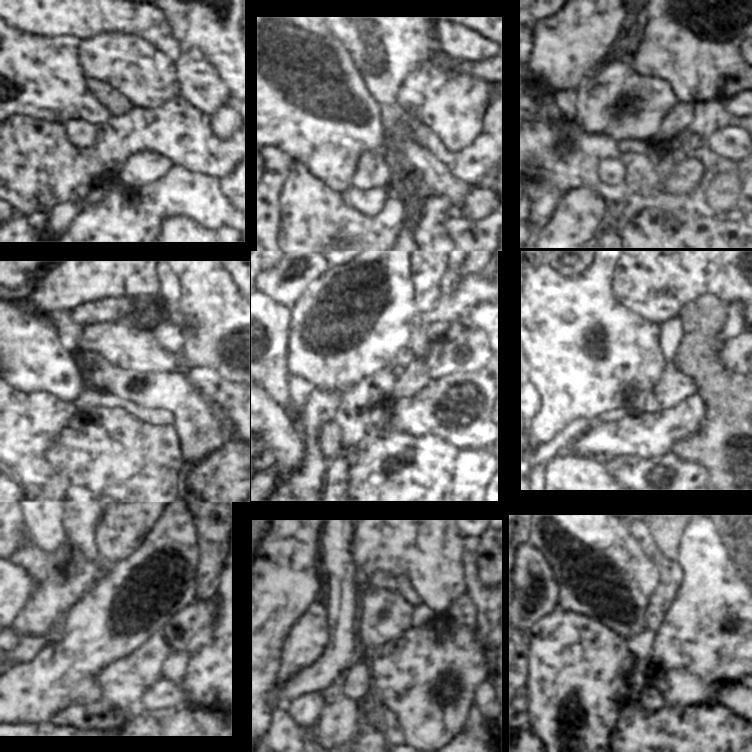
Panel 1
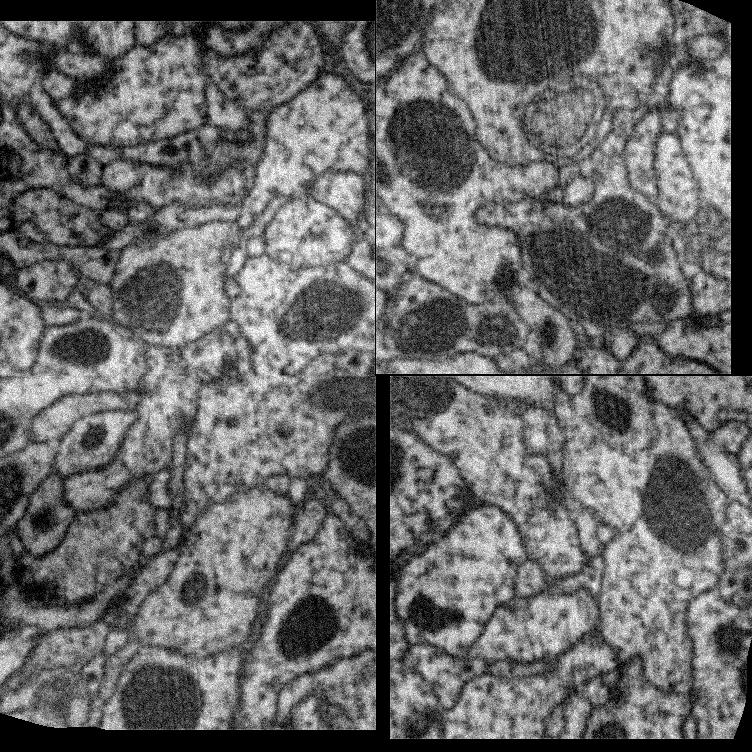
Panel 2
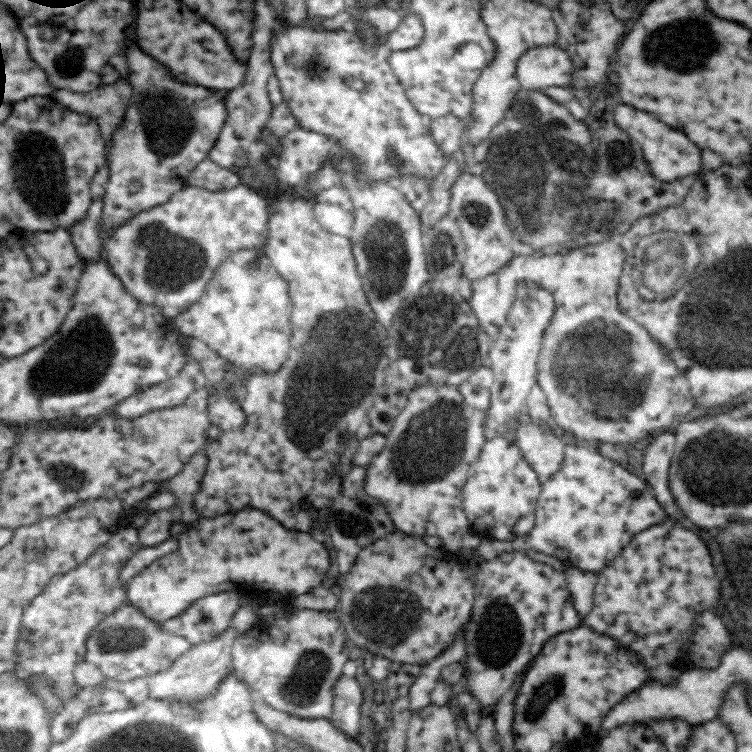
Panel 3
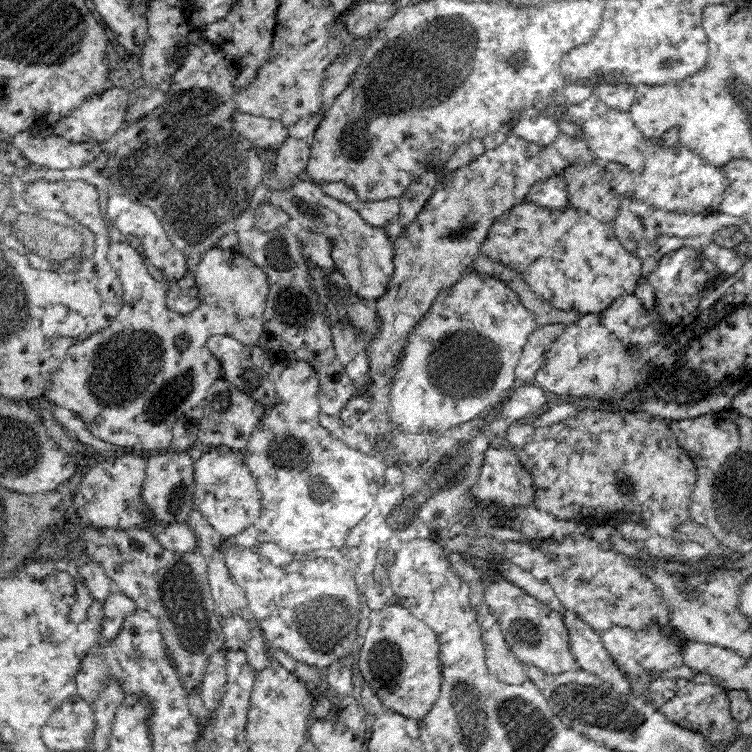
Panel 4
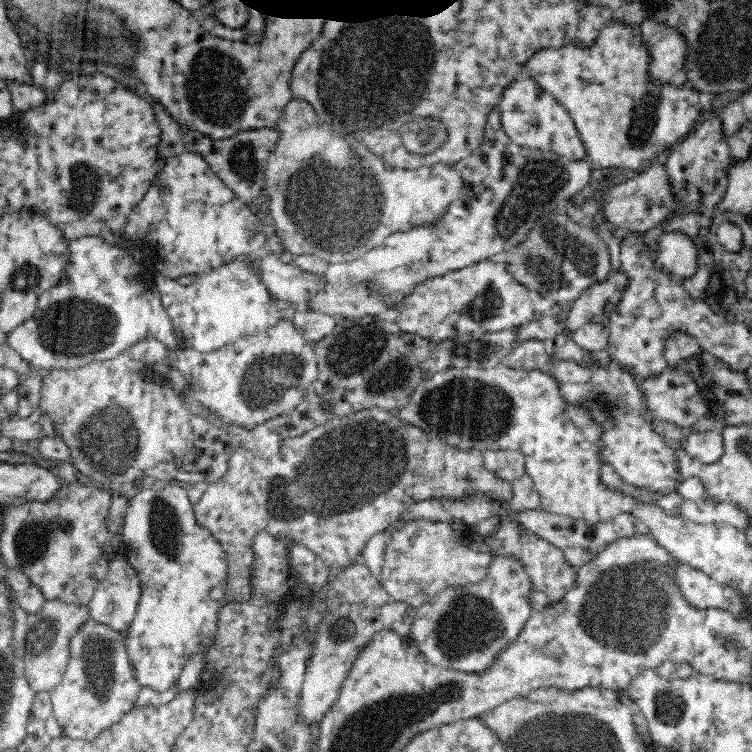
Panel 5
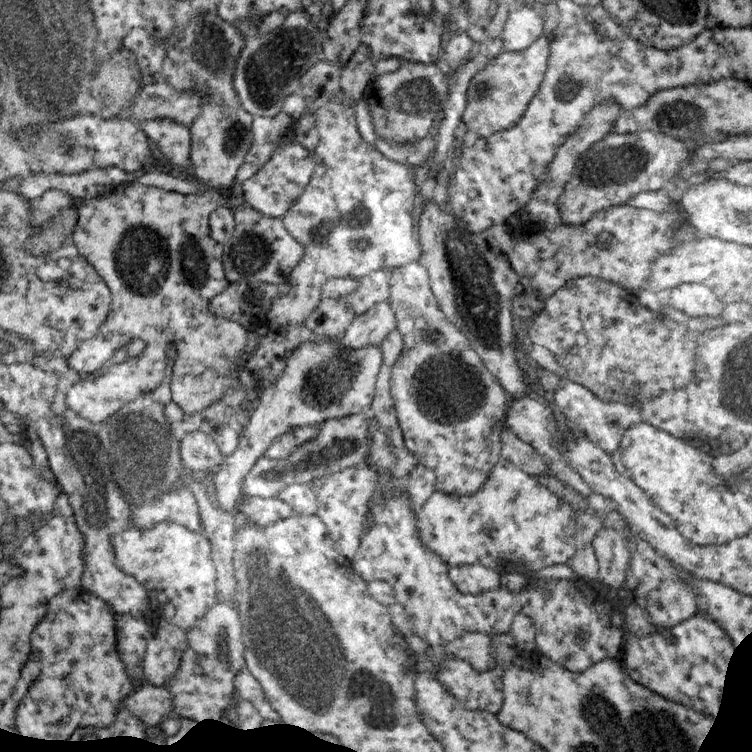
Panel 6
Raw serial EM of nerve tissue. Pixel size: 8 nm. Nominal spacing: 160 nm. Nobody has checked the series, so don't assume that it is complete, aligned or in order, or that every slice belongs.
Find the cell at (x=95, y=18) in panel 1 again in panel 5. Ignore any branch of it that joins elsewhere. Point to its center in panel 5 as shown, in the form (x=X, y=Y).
(x=719, y=722)

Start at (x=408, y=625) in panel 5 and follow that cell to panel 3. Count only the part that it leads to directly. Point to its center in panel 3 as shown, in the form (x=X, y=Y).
(x=176, y=392)

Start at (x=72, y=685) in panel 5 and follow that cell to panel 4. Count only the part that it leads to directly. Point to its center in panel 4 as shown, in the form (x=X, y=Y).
(x=631, y=652)

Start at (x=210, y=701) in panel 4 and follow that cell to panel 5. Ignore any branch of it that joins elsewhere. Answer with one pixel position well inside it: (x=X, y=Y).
(x=105, y=303)

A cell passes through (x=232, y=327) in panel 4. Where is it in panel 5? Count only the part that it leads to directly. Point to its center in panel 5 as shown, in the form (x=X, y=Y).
(x=329, y=196)

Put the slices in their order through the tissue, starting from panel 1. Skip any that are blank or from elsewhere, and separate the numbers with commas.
1, 6, 4, 2, 3, 5

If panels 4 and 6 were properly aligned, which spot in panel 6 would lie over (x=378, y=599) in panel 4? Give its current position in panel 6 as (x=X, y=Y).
(x=457, y=140)

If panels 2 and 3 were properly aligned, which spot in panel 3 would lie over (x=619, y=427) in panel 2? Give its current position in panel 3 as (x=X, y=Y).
(x=371, y=139)

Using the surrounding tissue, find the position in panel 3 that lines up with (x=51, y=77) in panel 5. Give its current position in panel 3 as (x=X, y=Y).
(x=751, y=635)

